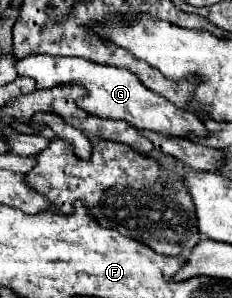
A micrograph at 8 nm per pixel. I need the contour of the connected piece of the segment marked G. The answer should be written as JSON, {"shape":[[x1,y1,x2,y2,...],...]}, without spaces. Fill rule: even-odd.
{"shape":[[34,54,16,62,17,74,36,80,36,88,56,88,56,86,82,86,86,94,76,100,80,108,100,118,114,118,126,120,138,128,148,128,162,132,166,136,186,136,194,132,196,136,206,136,206,128,194,112,182,110,174,106,164,96,156,94,154,90,146,88,134,72,128,68,116,68,106,64,96,64,84,58,70,58,70,56,48,56,48,54]]}

